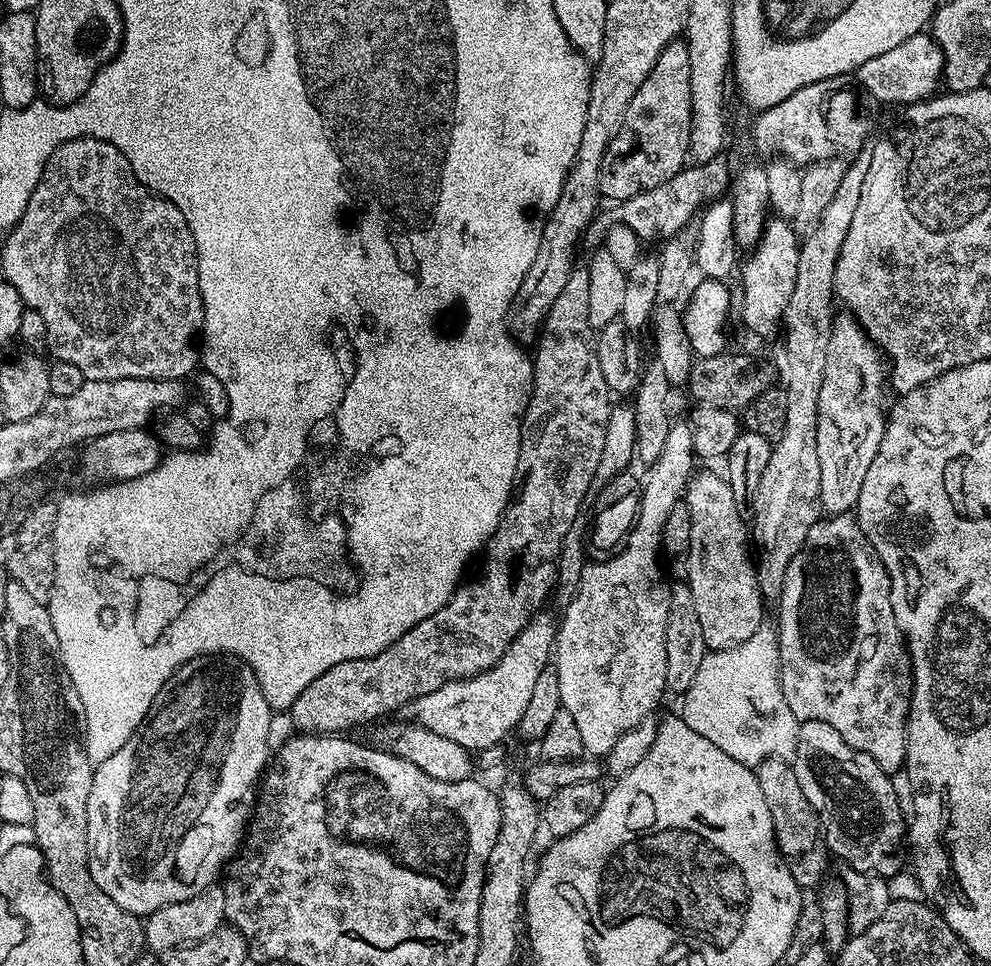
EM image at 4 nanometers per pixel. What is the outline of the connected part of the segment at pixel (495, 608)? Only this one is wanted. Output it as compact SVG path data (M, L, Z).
M576 268L570 274L561 294L555 299L550 312L546 314L543 327L535 337L536 356L531 357L532 361L532 387L528 397L528 406L522 413L522 423L520 425L520 453L518 454L518 466L516 467L516 482L512 490L512 498L508 501L508 508L504 512L504 517L500 520L500 525L494 530L494 534L488 539L488 543L482 549L484 561L480 564L480 569L476 572L473 580L465 579L452 593L451 598L446 602L444 608L438 609L434 614L427 616L422 622L418 622L410 630L403 632L393 644L388 644L380 652L374 653L366 658L358 658L350 662L338 662L338 666L330 666L326 674L318 674L298 698L294 698L290 709L292 724L297 733L300 734L344 734L347 728L356 728L359 724L364 724L367 720L379 721L381 718L388 718L391 712L407 709L409 704L413 704L422 694L430 694L442 686L446 686L455 680L466 680L470 676L476 676L479 672L490 670L506 654L510 642L518 638L518 634L528 621L545 607L548 596L553 595L556 582L556 561L560 559L562 542L566 534L572 529L572 525L581 519L580 507L584 504L584 499L588 496L588 491L593 491L596 471L598 470L598 458L602 458L602 442L604 441L604 423L610 418L614 407L614 393L606 386L606 378L602 378L602 370L598 366L598 354L594 343L594 329L590 322L590 276L585 269Z

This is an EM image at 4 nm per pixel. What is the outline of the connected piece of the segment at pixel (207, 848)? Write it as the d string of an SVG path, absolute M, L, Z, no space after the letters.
M223 654L196 656L193 660L187 660L165 682L162 690L158 690L154 698L152 711L136 727L134 734L130 734L126 746L110 754L110 758L99 761L92 773L90 798L86 802L88 865L90 866L90 878L94 878L98 890L102 890L106 898L118 902L118 906L122 906L122 910L130 914L147 918L150 914L154 914L154 910L162 910L162 906L170 906L174 902L186 902L186 898L194 898L194 894L213 887L221 879L226 865L240 850L240 842L244 838L244 830L248 827L248 821L256 802L258 785L270 760L268 735L272 732L272 716L274 716L274 710L266 702L258 678L254 678L254 670L250 670L250 666L243 664L237 656Z

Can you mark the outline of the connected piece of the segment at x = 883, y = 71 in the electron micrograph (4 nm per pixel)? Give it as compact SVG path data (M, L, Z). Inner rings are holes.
M921 34L906 38L902 46L894 46L894 50L886 50L886 54L878 54L878 58L870 58L870 62L862 62L862 66L856 69L854 76L858 84L860 79L859 87L861 89L864 87L863 91L869 97L872 95L874 99L881 100L884 104L907 106L929 99L941 87L943 74L942 50L931 35Z

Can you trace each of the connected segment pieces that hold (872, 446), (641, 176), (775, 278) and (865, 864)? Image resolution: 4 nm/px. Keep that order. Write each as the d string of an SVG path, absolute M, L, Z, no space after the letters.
M837 315L832 321L830 346L826 350L826 374L822 374L822 391L818 394L818 467L822 469L820 507L825 513L842 516L856 507L862 482L882 442L886 419L884 388L886 392L886 368L877 345L868 339L855 315Z
M677 38L658 54L654 70L650 70L646 82L638 86L638 94L630 98L622 126L602 158L601 197L623 202L674 178L689 159L691 133L690 50L683 39Z
M769 219L762 238L756 247L743 257L738 275L744 284L745 302L741 319L756 336L772 336L781 327L784 315L788 313L790 298L794 294L794 282L798 282L798 254L801 237L787 219Z
M805 720L800 724L796 735L796 754L791 761L794 774L798 778L798 786L802 786L802 794L806 794L806 802L814 806L820 815L822 840L827 851L832 852L847 867L859 872L871 872L874 876L890 877L901 871L900 847L906 844L906 812L900 809L900 800L896 797L896 788L892 785L893 777L870 758L870 754L862 754L862 750L854 750L834 726L826 726L826 722Z

